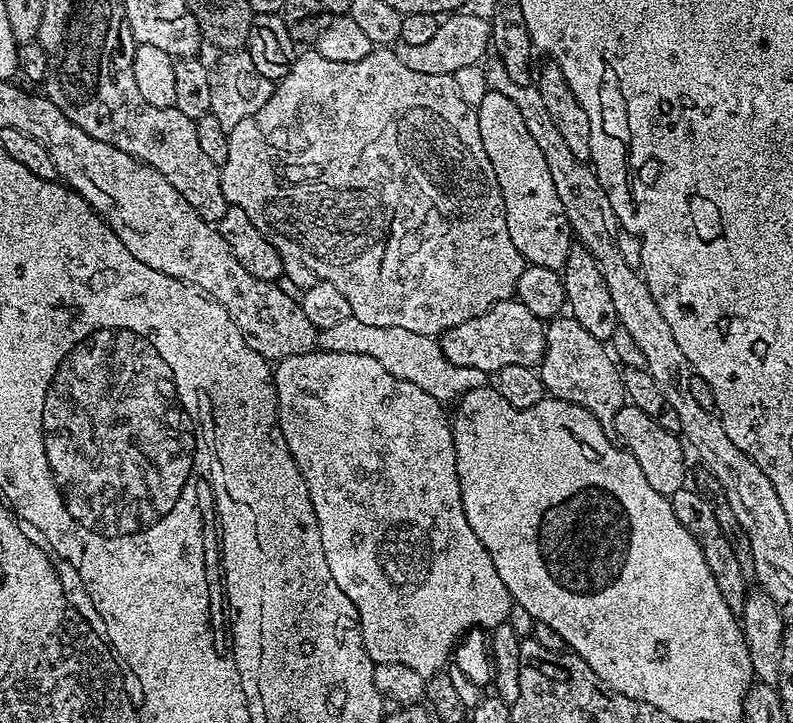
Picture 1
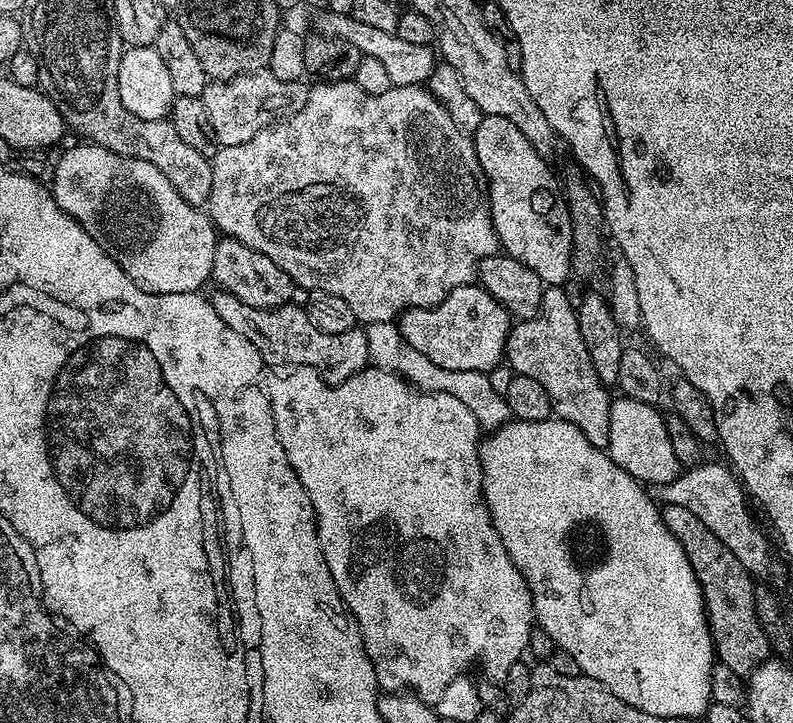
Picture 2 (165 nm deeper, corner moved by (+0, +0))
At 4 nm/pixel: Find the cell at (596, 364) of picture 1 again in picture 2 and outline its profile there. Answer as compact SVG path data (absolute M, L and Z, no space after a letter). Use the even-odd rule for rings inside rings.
M548 286L544 289L542 306L538 314L529 320L513 323L508 331L506 342L506 364L517 376L529 376L546 386L550 394L552 411L559 419L570 422L586 434L586 442L595 448L607 449L610 442L610 406L613 397L608 396L609 389L594 374L594 362L582 342L574 300L564 293L560 286Z

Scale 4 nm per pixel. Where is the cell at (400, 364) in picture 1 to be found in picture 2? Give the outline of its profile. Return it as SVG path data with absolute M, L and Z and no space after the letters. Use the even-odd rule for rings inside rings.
M393 321L372 323L365 327L367 334L367 352L369 363L376 368L403 376L413 387L421 392L446 393L458 398L469 407L485 431L496 431L511 419L509 404L503 393L494 386L487 373L472 370L445 370L431 362L426 354L419 353L403 338L400 327Z

